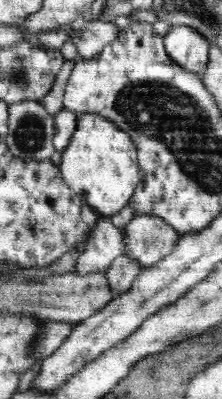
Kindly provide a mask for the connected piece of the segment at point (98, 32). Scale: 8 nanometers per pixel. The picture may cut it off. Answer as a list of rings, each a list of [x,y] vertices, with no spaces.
[[[100,20],[83,25],[81,29],[72,30],[68,39],[75,43],[80,57],[84,60],[95,58],[102,48],[113,42],[121,29],[112,23]]]

